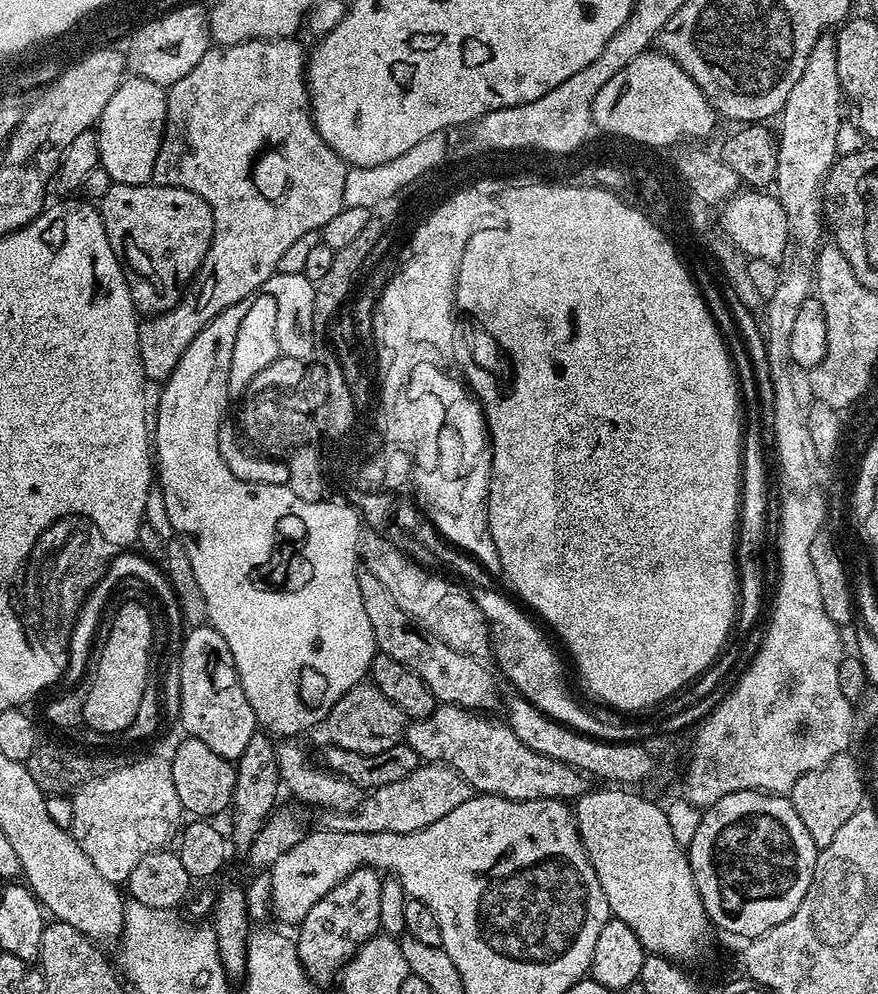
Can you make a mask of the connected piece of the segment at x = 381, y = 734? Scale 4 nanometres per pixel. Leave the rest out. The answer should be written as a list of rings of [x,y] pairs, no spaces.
[[[371,682],[358,683],[347,691],[331,708],[326,721],[331,743],[340,749],[355,750],[360,754],[380,754],[382,750],[401,743],[407,725],[404,711]]]

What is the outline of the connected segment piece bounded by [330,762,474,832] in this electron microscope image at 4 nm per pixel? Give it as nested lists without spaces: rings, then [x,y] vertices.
[[[424,762],[414,770],[414,774],[401,778],[399,782],[390,782],[390,786],[369,791],[355,812],[333,815],[330,828],[334,832],[416,832],[438,822],[438,818],[446,818],[454,806],[462,806],[462,802],[469,800],[472,795],[474,789],[462,774],[443,762]]]

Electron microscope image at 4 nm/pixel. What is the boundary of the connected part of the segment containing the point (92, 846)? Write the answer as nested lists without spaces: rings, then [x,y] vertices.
[[[144,756],[141,760],[126,762],[118,770],[105,776],[94,778],[76,789],[71,797],[74,806],[74,822],[71,826],[73,838],[86,850],[86,858],[94,862],[98,874],[117,886],[123,885],[130,878],[130,870],[138,866],[146,854],[161,851],[168,839],[177,835],[181,827],[182,809],[178,802],[178,790],[174,790],[172,761],[160,756]]]

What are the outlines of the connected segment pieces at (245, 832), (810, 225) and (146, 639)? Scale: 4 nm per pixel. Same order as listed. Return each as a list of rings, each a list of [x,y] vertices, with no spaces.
[[[257,734],[250,738],[246,750],[242,750],[242,754],[239,760],[235,761],[235,765],[236,781],[234,782],[234,794],[230,805],[230,817],[232,816],[230,840],[235,851],[237,848],[240,854],[244,854],[247,853],[248,847],[254,842],[254,838],[260,833],[262,826],[277,807],[276,795],[282,792],[276,744],[273,737],[268,734]]]
[[[825,32],[820,35],[814,44],[807,59],[806,67],[802,70],[802,76],[797,85],[790,92],[780,113],[782,124],[778,130],[778,170],[776,171],[776,183],[774,185],[776,197],[787,214],[788,227],[793,237],[804,246],[814,245],[820,238],[820,230],[824,227],[823,220],[823,185],[829,170],[838,156],[837,136],[840,133],[840,125],[844,118],[840,112],[844,107],[844,95],[841,84],[838,82],[837,44],[833,33]]]
[[[128,600],[121,608],[117,607],[114,626],[110,626],[110,638],[99,645],[98,652],[100,657],[97,655],[94,660],[90,694],[86,694],[83,727],[93,728],[96,732],[127,733],[148,689],[148,663],[152,660],[152,616],[147,606],[136,600]]]

